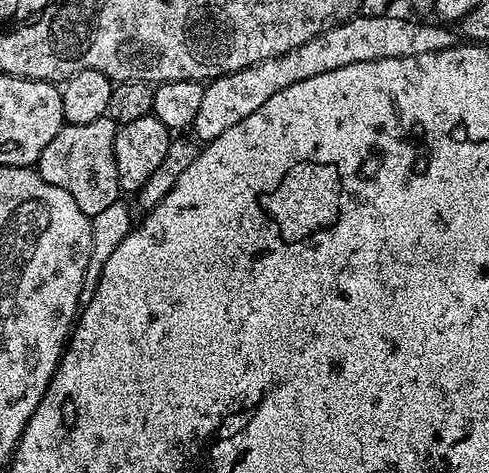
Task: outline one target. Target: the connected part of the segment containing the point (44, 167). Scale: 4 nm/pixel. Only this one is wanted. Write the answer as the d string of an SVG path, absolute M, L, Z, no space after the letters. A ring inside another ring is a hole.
M107 118L85 124L65 124L58 134L54 134L54 138L50 138L38 161L41 178L50 182L50 186L62 186L62 190L66 190L66 194L70 194L70 198L78 202L78 210L82 210L82 214L89 218L102 214L106 206L117 203L122 196L118 170L114 166L114 138L117 127L113 120Z

